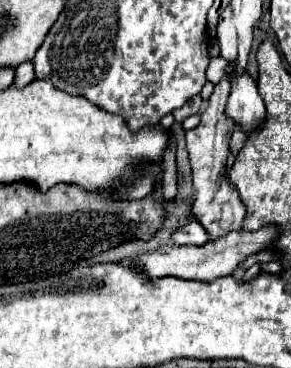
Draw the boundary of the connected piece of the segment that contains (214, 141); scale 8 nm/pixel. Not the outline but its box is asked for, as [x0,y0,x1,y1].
[185,80,245,238]

